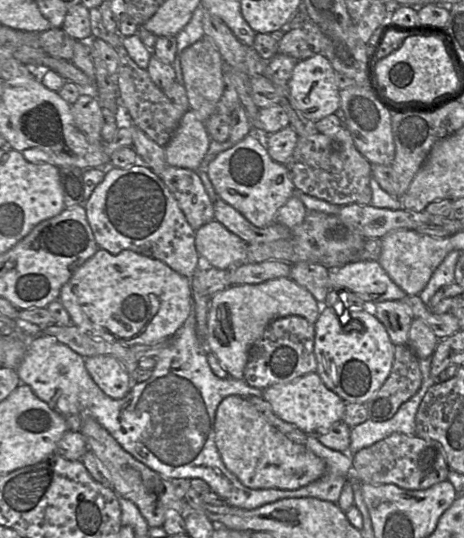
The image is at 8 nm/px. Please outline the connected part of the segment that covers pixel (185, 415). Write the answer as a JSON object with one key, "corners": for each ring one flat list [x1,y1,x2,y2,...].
{"corners":[[191,294,191,313,189,314,188,318,182,325,182,327,177,331,177,333,170,338,170,345,164,349,157,357,156,357,156,365,152,369,152,374,149,379,147,379,144,382,141,383,132,383,131,388,129,392,126,394,121,399,113,399,106,395,94,382,94,380,91,378,89,375,88,371,85,368,84,364,84,359,82,356,80,356,78,353,73,351,70,347,67,345,61,343,56,337,54,336,48,336,48,335,42,335,39,334,30,341,28,344,28,347,24,353,24,356,19,363,19,365,16,367,16,371,19,375,19,378,21,380,21,383,25,383,29,385,33,391,33,393,42,401,48,404,48,406,56,411,58,414,60,414,65,420,68,425,68,430,70,430,70,421,69,418,70,416,73,415,80,415,82,416,83,414,87,414,94,418,103,428,105,428,109,434,120,444,120,446,129,454,131,454,135,459,149,467,151,470,155,471,162,477,166,479,178,479,178,478,184,478,184,479,201,479,205,481,209,487,210,487,210,492,213,492,217,494,220,498,222,498,226,505,231,506,231,507,237,507,237,508,242,508,245,510,252,510,256,509,258,507,261,507,265,504,272,503,281,499,285,498,315,498,331,503,337,504,342,488,344,484,352,478,353,474,353,469,352,469,352,456,349,455,347,452,339,452,339,451,334,451,330,448,325,447,320,443,320,441,317,439,317,435,307,435,307,439,305,442,305,447,309,449,313,454,321,458,326,465,326,471,325,474,318,480,311,482,310,484,301,487,297,490,280,490,280,489,251,489,243,485,239,479,231,473,226,466,224,465,221,456,219,454,219,451,216,446,215,442,215,430,214,430,214,421,215,421,215,414,218,405,221,403,221,401,226,398,229,395,238,395,242,397,250,397,250,396,256,396,256,397,261,397,263,398,263,390,259,388,255,388,252,386,249,386,247,382,244,379,234,379,231,377,227,377,225,379,221,379,214,375,212,372,208,361,207,361,207,354,209,353,207,351,206,345,204,341,201,341,196,334,195,331,195,314,193,311,193,302,192,302,192,294]]}

